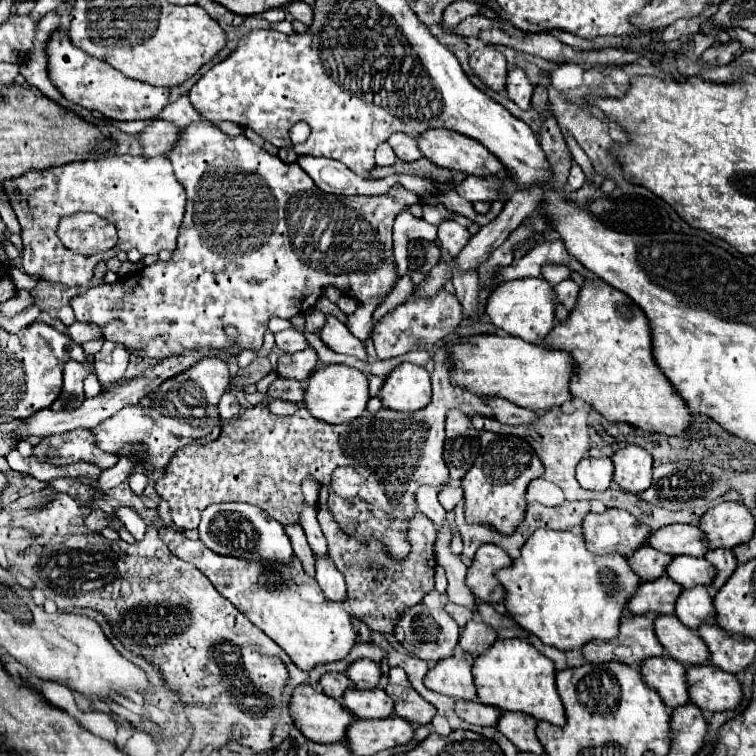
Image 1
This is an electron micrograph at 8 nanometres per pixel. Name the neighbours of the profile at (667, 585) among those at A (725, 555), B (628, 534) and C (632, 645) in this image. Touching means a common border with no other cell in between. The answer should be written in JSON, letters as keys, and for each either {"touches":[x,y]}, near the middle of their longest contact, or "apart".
{"A":"apart","B":"apart","C":{"touches":[642,613]}}

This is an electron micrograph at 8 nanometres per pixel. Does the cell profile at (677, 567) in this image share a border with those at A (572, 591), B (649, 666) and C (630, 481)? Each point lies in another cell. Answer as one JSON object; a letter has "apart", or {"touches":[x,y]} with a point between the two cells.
{"A":"apart","B":"apart","C":"apart"}

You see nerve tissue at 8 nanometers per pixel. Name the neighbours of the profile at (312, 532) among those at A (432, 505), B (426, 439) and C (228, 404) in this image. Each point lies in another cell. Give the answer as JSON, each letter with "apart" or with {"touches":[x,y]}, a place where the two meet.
{"A":"apart","B":{"touches":[299,512]},"C":"apart"}

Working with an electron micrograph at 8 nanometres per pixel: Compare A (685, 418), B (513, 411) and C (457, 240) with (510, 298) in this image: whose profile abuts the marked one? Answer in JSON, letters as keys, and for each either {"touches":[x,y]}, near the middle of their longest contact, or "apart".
{"A":{"touches":[550,331]},"B":"apart","C":"apart"}

